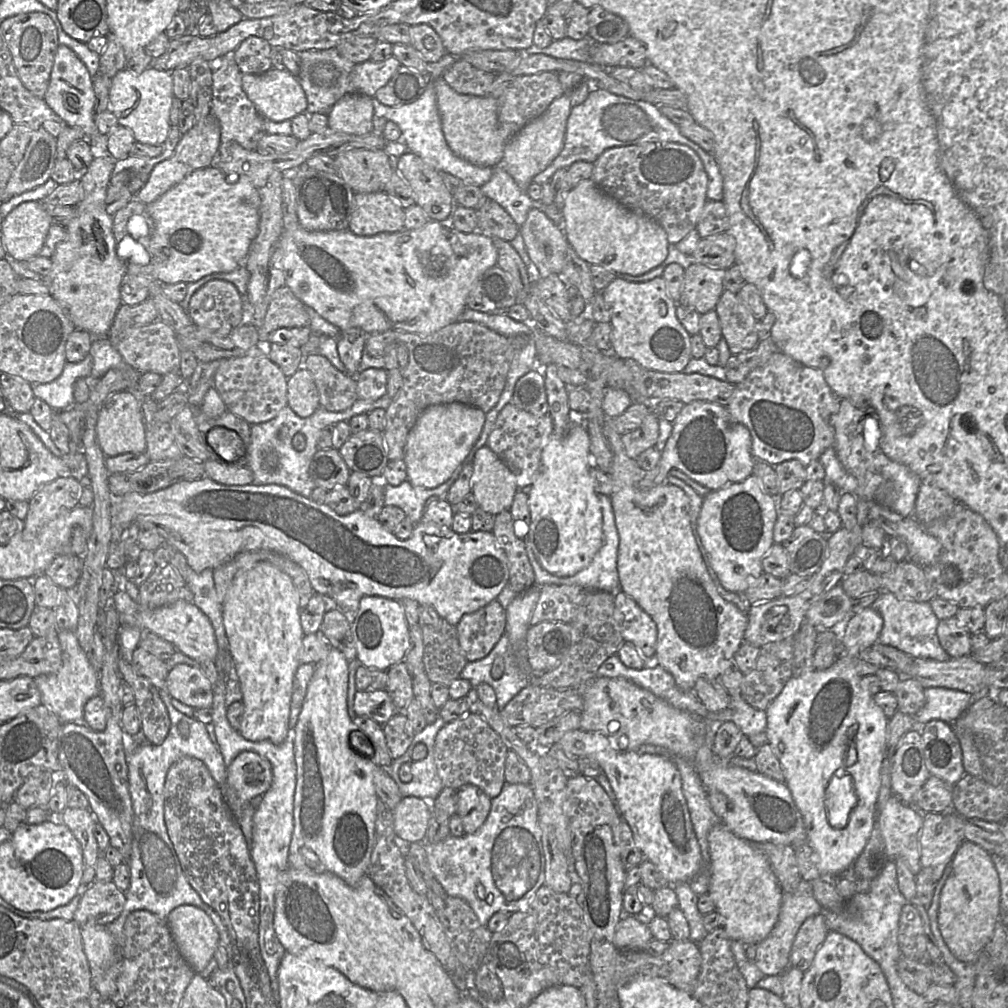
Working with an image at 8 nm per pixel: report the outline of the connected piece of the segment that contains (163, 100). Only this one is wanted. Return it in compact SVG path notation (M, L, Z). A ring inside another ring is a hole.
M148 67L142 73L123 69L111 80L109 110L117 118L118 124L131 130L137 142L146 145L163 145L171 128L173 79L171 71L160 71Z

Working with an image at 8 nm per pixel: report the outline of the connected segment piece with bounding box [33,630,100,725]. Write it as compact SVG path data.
M59 630L58 639L62 650L61 668L56 673L39 675L33 680L40 691L41 704L53 712L62 723L86 725L84 706L89 699L100 695L100 671L90 664L74 631Z

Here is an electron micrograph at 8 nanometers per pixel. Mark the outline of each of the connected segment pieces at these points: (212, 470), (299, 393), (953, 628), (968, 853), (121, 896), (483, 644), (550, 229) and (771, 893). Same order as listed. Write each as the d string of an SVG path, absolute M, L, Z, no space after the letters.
M246 454L238 459L237 463L219 463L209 459L203 463L205 477L223 485L247 485L253 483L252 471L244 465L247 462Z
M300 367L287 381L287 404L300 417L311 416L319 407L319 393L311 372Z
M955 616L940 620L936 634L940 645L950 658L959 658L971 654L971 633L959 623Z
M964 840L955 852L952 870L941 891L938 923L951 953L961 962L975 962L1000 921L1000 882L991 854Z
M95 880L90 886L83 888L85 888L85 892L80 899L73 917L75 922L80 926L87 922L94 922L99 925L108 925L119 917L126 901L126 892L118 889L113 881Z
M497 601L464 614L456 625L461 650L468 662L485 658L505 633L506 610Z
M535 208L528 212L519 233L540 278L550 274L561 275L570 246L562 227L554 224L543 211Z
M723 823L715 826L708 834L711 859L711 878L708 894L711 896L715 911L723 917L723 929L731 940L745 945L758 944L771 933L776 925L782 904L783 890L771 865L753 843L736 836Z

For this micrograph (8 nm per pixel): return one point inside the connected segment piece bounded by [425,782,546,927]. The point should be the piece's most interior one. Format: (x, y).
(505, 855)

